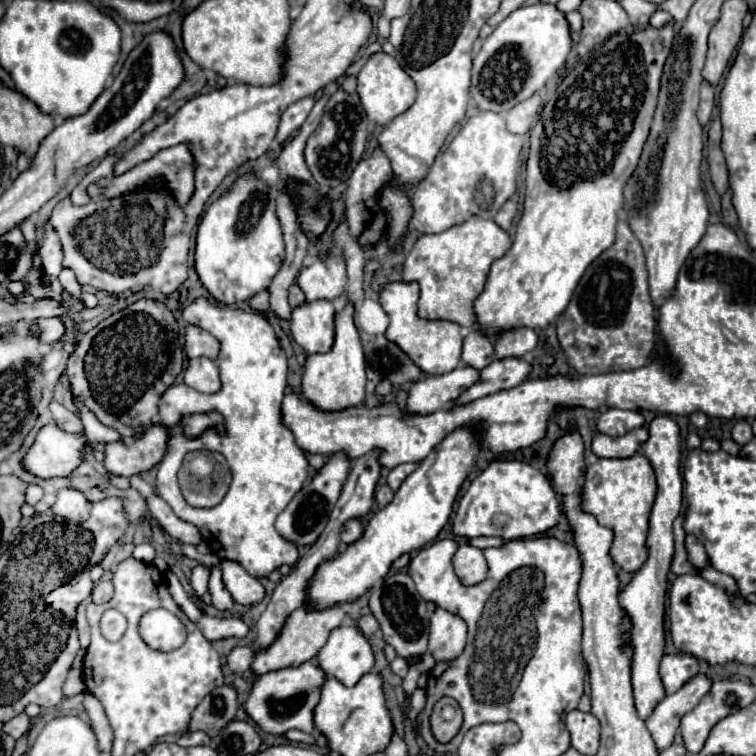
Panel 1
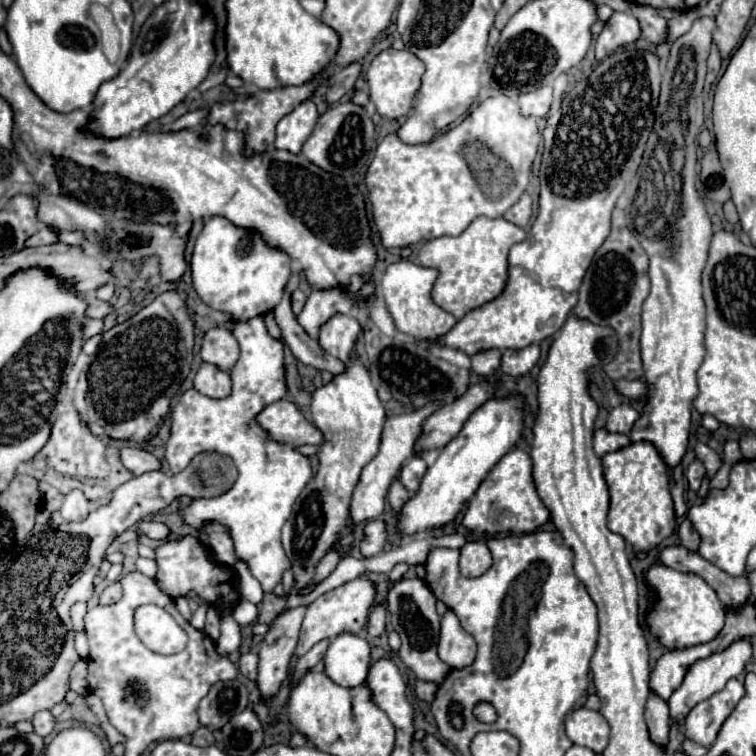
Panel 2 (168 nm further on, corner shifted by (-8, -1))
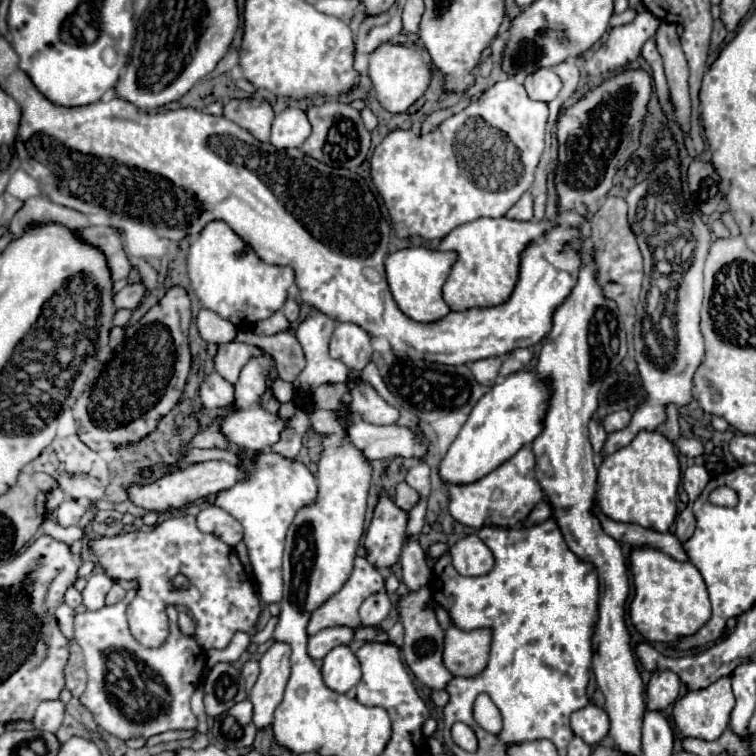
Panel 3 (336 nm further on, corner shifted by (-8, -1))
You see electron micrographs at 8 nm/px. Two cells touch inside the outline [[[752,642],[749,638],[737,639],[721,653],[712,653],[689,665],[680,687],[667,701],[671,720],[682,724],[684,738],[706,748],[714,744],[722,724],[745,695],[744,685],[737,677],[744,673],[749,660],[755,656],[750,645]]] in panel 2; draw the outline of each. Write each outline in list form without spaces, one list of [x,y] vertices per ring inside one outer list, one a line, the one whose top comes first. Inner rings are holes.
[[[749,638],[737,639],[721,653],[712,653],[712,655],[698,659],[695,663],[689,665],[680,687],[674,691],[674,694],[667,701],[671,720],[682,723],[689,710],[692,710],[697,703],[709,699],[714,693],[724,689],[726,682],[731,678],[737,678],[738,675],[744,673],[745,667],[750,663],[749,660],[755,656],[755,653],[752,652],[752,645],[750,645],[752,642],[752,639]]]
[[[731,678],[724,689],[689,710],[681,723],[684,738],[710,748],[716,741],[722,724],[734,711],[743,695],[743,683],[738,678]]]

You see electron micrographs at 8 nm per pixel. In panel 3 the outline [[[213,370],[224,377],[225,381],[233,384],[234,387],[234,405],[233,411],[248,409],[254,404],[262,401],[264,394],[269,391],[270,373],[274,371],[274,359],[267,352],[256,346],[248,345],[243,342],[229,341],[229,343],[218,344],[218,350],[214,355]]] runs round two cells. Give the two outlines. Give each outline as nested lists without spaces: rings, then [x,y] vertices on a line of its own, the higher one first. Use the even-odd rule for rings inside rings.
[[[229,341],[229,343],[218,344],[218,350],[212,359],[213,370],[224,377],[225,381],[235,384],[248,360],[261,354],[262,349],[243,342]]]
[[[267,352],[260,356],[251,357],[239,374],[238,382],[234,387],[233,411],[248,409],[262,401],[264,394],[269,391],[270,373],[274,371],[274,359]]]

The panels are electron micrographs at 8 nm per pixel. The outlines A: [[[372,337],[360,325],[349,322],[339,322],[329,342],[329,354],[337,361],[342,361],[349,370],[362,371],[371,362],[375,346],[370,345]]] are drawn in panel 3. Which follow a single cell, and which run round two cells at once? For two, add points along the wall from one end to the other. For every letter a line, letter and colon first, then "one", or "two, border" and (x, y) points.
A: one

